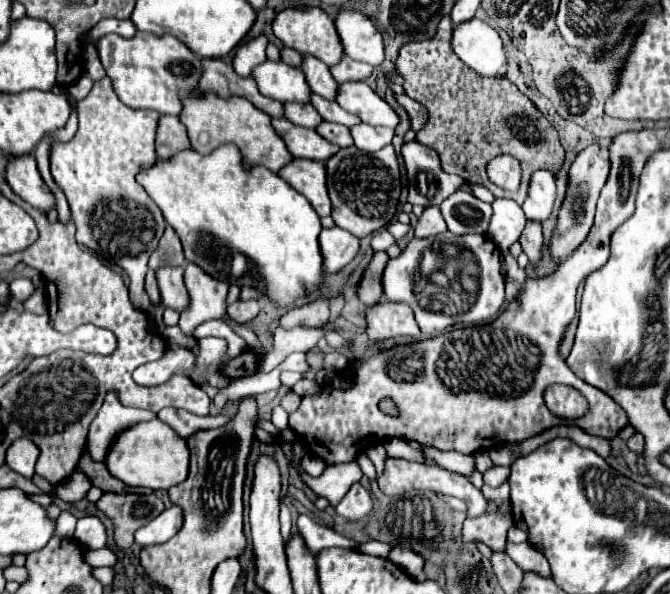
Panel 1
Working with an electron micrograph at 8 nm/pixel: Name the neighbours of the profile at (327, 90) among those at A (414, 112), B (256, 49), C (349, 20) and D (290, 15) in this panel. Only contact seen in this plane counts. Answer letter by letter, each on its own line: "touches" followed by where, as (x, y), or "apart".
A: apart
B: apart
C: apart
D: touches (317, 58)

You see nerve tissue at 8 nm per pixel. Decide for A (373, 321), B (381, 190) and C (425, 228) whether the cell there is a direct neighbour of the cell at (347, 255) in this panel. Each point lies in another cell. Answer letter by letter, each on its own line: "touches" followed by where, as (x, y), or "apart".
A: apart
B: touches (348, 231)
C: apart

